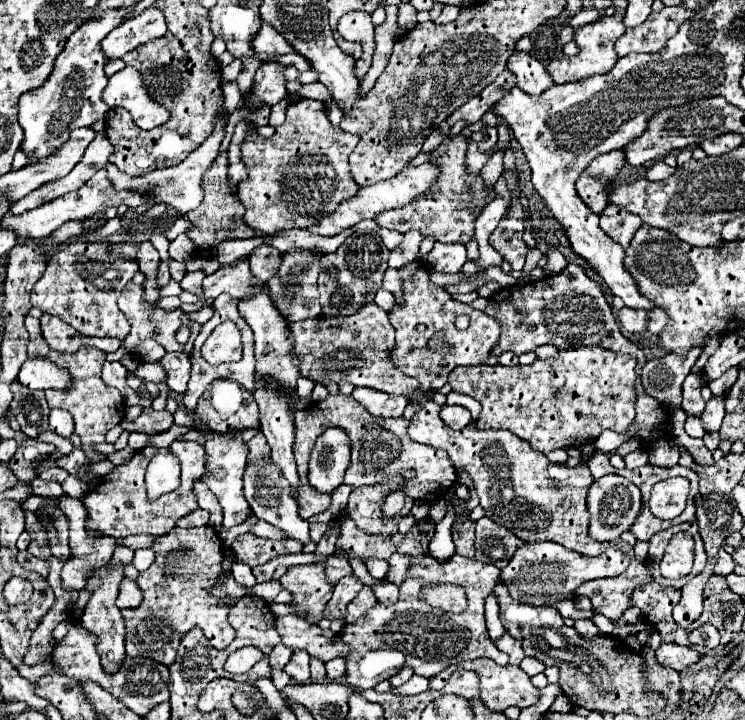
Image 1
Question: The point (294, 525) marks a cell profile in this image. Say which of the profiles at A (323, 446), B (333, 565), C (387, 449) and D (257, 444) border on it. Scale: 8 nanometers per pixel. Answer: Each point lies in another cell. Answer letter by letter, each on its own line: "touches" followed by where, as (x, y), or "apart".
A: apart
B: apart
C: touches (298, 509)
D: touches (258, 458)

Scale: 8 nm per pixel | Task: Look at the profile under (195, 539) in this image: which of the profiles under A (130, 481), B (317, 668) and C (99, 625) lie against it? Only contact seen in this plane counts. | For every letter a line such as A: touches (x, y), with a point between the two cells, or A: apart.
A: touches (168, 532)
B: apart
C: touches (124, 632)

